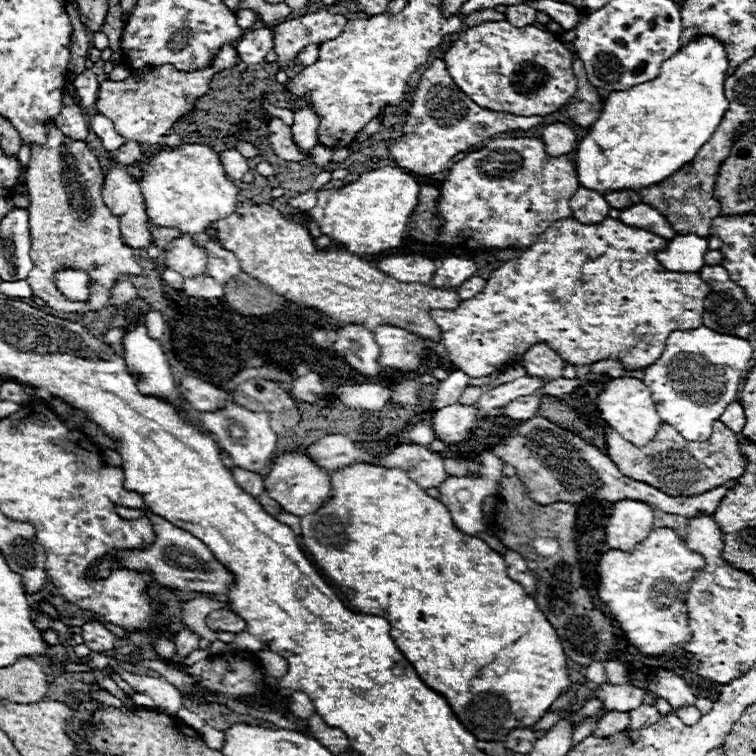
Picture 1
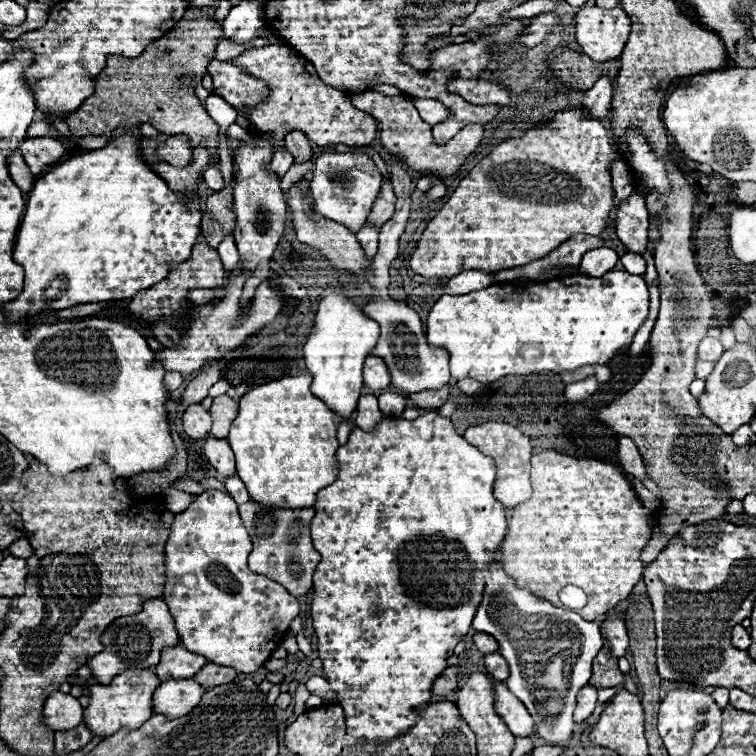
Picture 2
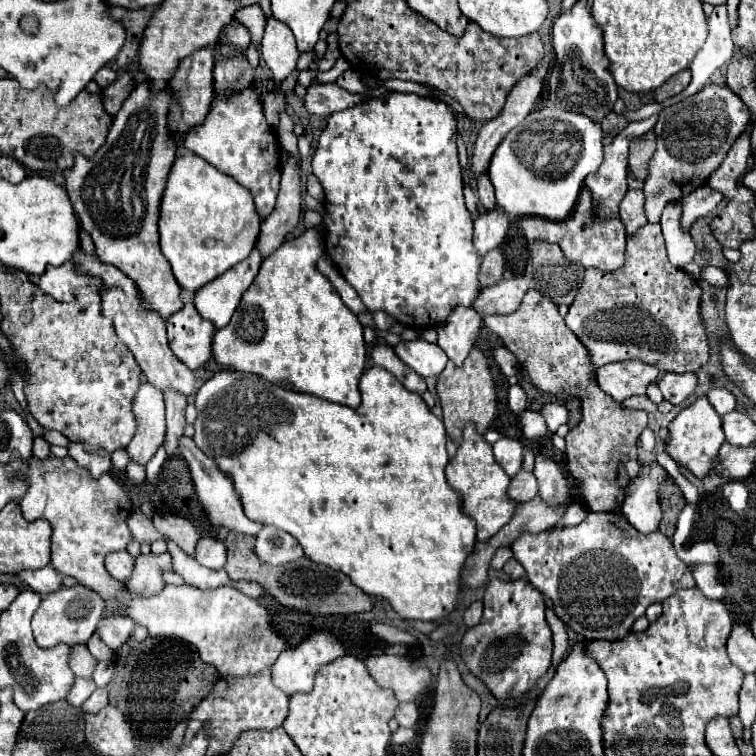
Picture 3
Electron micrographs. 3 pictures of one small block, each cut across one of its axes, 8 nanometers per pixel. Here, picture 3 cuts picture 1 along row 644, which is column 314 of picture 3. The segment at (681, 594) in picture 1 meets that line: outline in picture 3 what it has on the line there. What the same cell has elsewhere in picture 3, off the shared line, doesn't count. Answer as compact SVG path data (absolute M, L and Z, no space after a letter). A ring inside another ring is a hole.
M318 632L318 634L312 634L310 638L306 638L302 644L294 646L294 648L286 648L278 660L274 662L272 666L272 678L274 678L274 684L286 694L286 696L292 696L296 692L310 692L312 686L314 686L314 676L318 672L318 666L324 666L336 658L344 656L344 646L332 636L332 634L326 634L326 632Z

